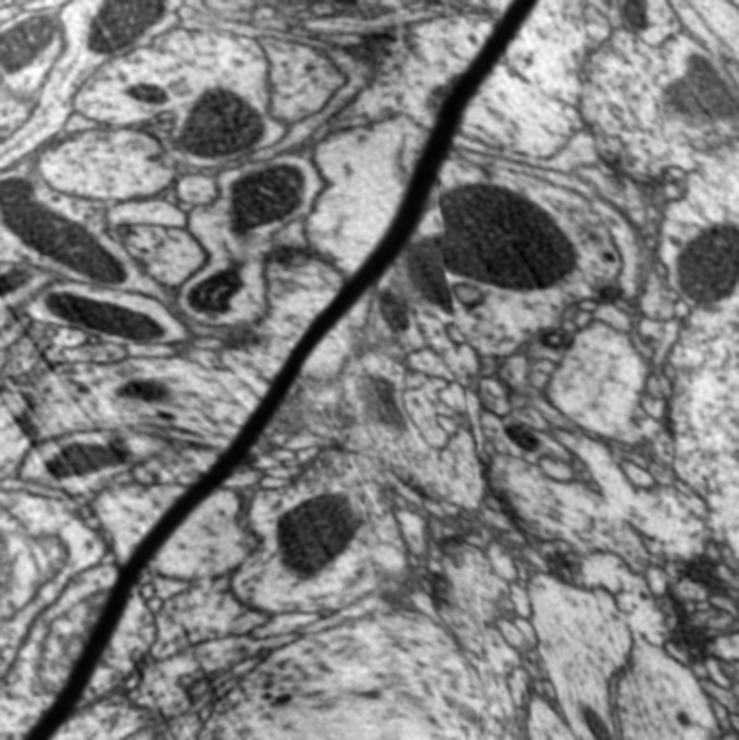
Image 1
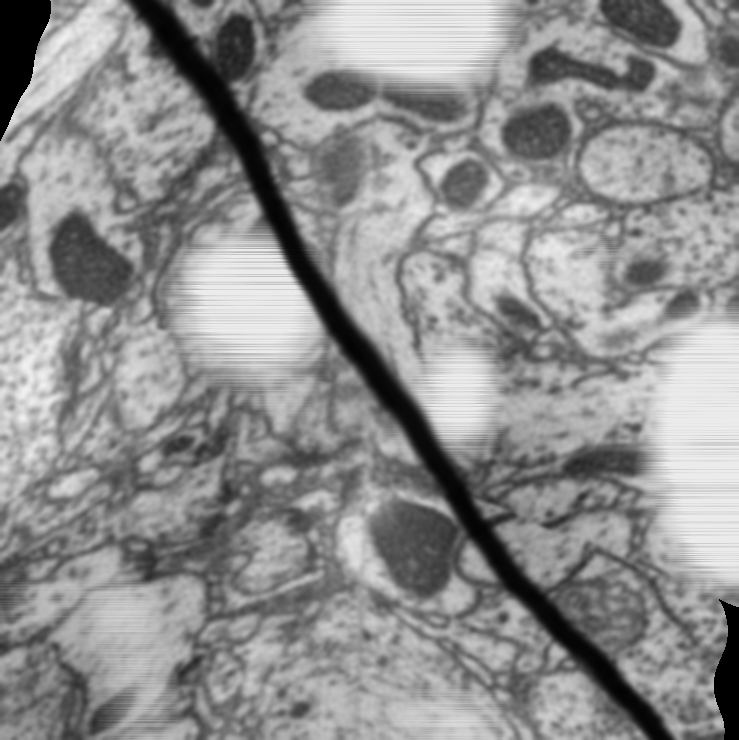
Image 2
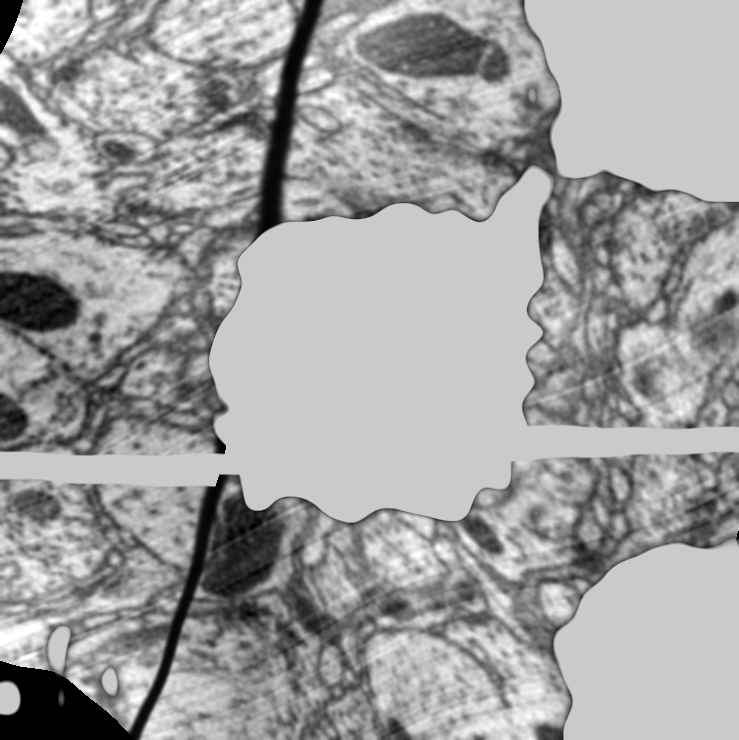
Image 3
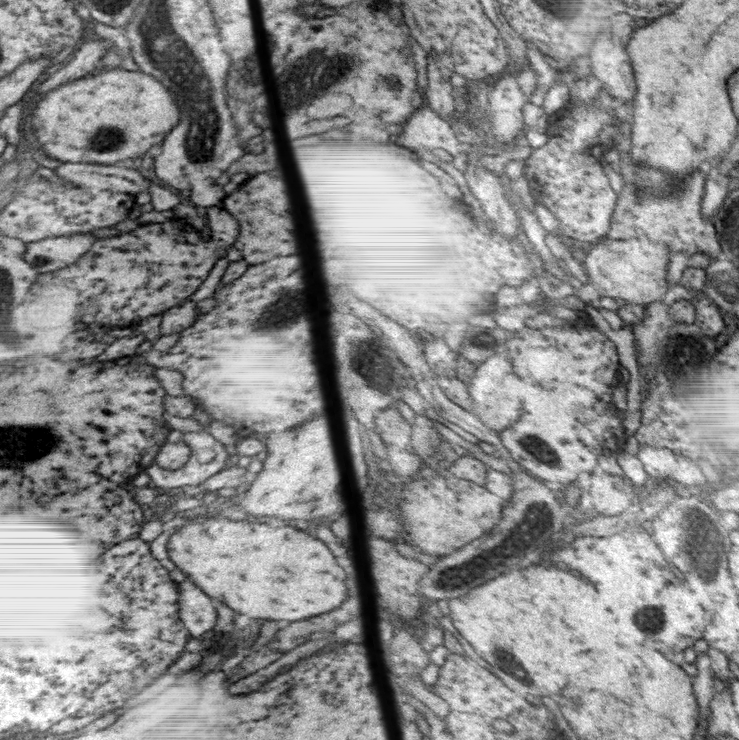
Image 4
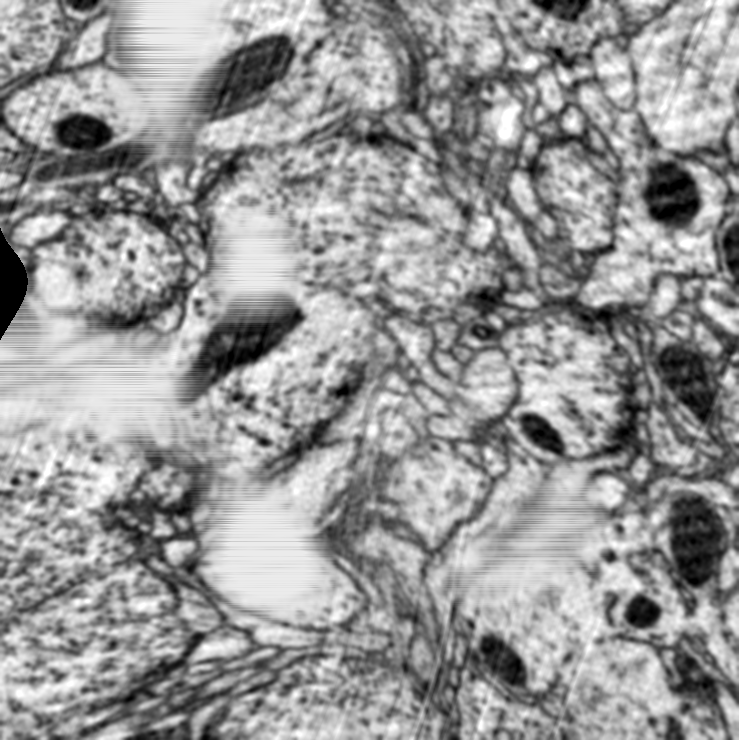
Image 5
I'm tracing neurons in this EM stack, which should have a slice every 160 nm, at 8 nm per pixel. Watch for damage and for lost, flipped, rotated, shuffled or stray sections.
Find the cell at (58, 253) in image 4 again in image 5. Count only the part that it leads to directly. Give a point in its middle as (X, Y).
(35, 228)

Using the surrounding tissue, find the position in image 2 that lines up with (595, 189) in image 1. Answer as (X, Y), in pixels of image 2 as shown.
(189, 202)

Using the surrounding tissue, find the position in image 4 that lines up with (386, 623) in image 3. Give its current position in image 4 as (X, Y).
(481, 588)

